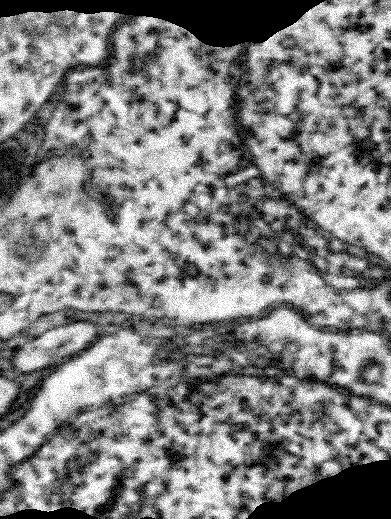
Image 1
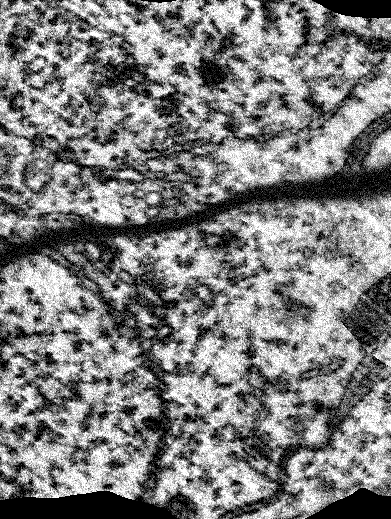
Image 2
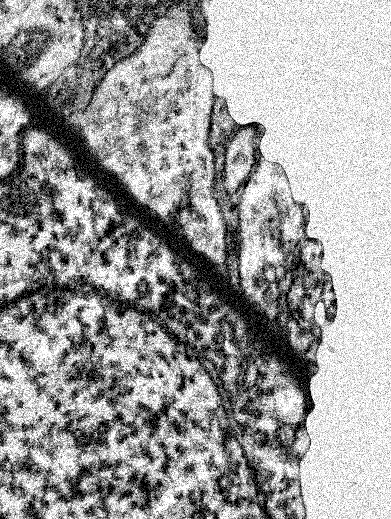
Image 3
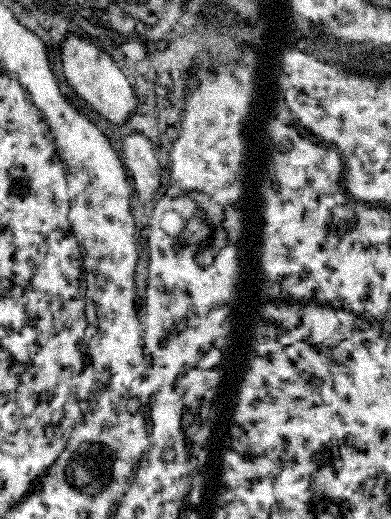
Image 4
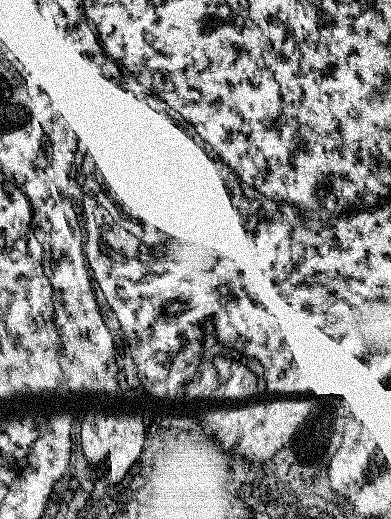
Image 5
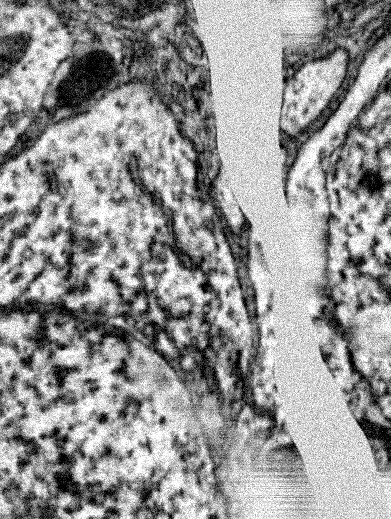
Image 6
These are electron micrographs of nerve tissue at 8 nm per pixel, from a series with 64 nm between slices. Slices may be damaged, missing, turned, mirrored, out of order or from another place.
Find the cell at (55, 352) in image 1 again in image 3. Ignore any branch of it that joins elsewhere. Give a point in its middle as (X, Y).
(239, 149)

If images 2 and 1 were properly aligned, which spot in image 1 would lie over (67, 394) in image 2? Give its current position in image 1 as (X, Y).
(328, 115)

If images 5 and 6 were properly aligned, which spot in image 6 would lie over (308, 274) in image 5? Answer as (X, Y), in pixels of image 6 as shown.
(83, 253)

